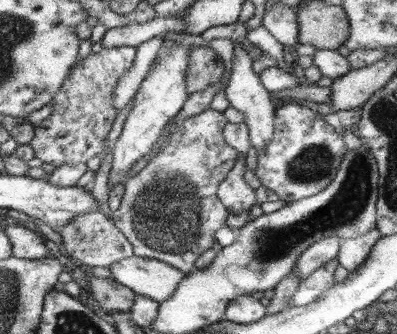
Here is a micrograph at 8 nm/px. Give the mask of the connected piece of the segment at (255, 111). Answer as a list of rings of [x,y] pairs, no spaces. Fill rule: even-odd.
[[[235,49],[233,56],[233,65],[228,84],[225,89],[225,97],[229,100],[231,107],[235,107],[243,113],[244,122],[249,130],[250,146],[261,151],[267,147],[267,144],[272,140],[275,125],[275,110],[276,107],[271,102],[269,96],[270,91],[263,87],[258,73],[252,68],[255,57],[249,52],[241,49]]]

